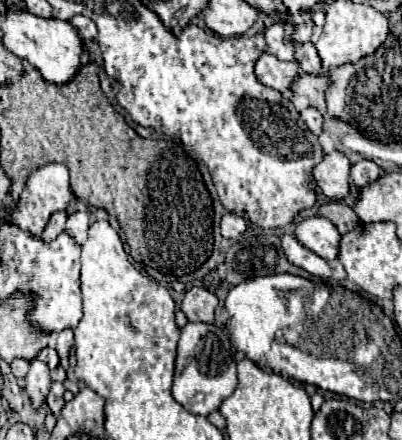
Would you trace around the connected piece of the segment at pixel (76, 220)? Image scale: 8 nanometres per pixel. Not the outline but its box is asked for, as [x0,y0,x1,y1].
[66,210,90,244]

